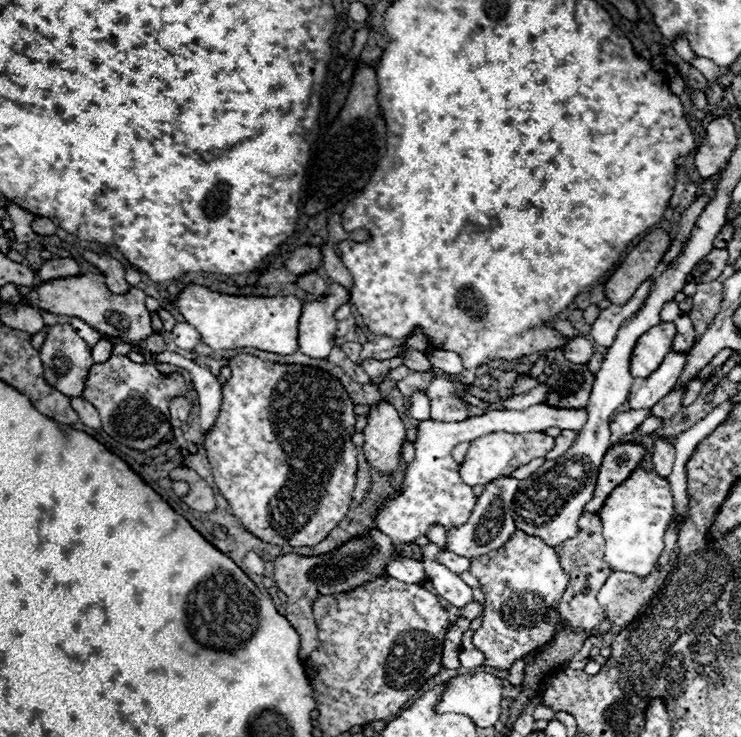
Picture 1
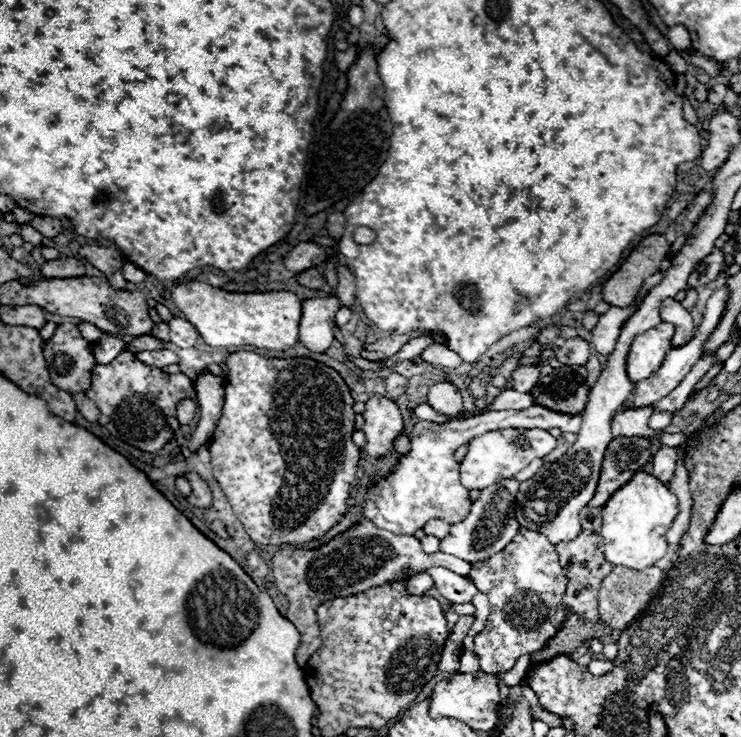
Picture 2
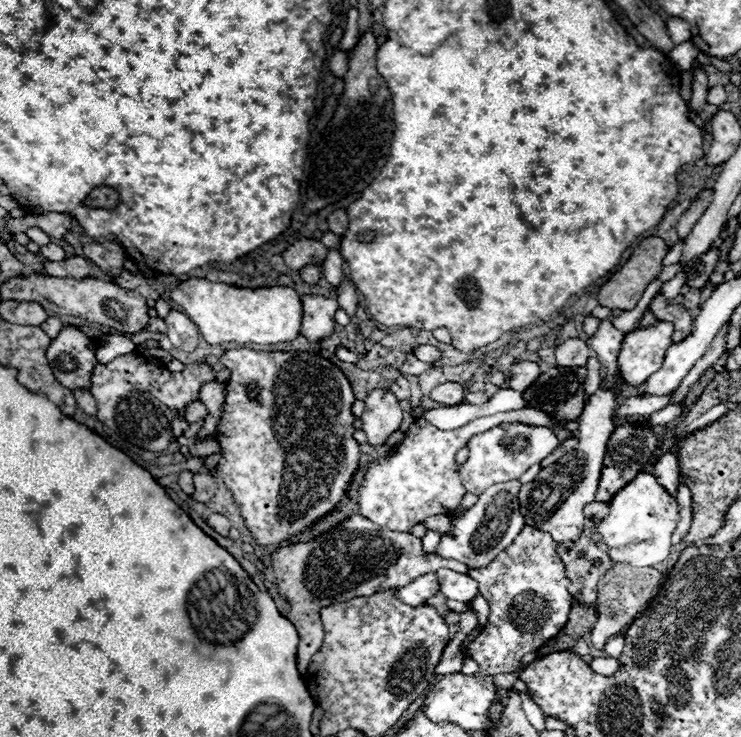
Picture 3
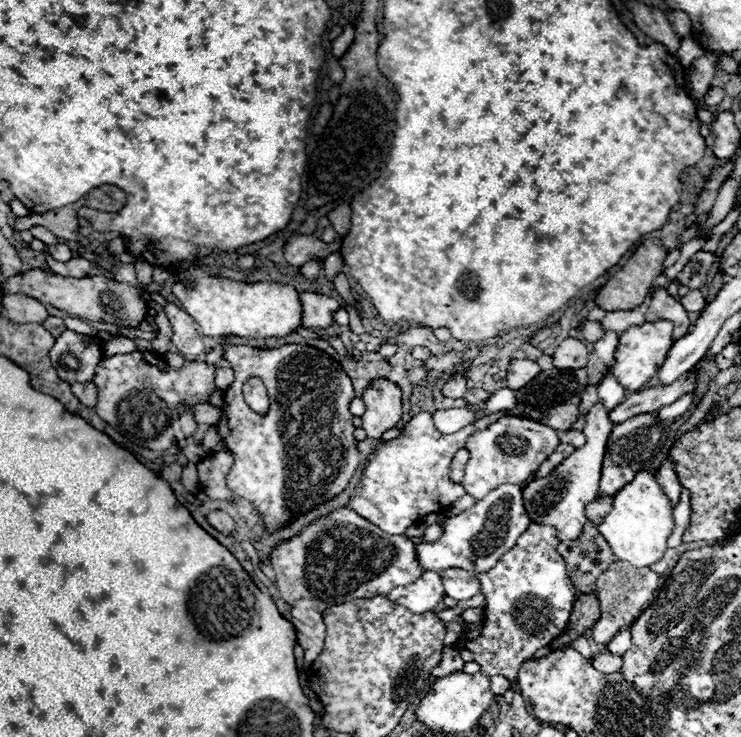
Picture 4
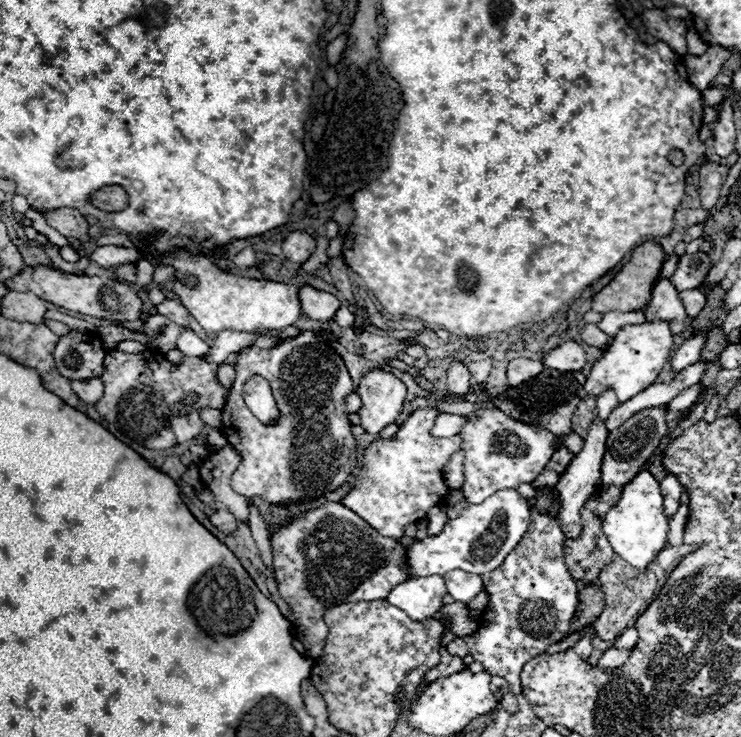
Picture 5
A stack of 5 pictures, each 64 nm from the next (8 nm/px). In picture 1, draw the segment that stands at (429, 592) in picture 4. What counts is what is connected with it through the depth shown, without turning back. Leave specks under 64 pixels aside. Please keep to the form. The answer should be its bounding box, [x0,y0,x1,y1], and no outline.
[388,560,426,584]

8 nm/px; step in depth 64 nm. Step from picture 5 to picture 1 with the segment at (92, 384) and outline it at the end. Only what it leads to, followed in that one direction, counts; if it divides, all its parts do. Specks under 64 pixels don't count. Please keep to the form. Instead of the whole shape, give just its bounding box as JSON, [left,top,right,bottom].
[72,396,100,428]

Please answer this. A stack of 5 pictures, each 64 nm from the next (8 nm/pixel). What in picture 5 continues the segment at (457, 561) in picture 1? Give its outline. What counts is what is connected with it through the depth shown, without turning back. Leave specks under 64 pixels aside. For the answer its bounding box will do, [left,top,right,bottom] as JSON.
[270,502,408,658]

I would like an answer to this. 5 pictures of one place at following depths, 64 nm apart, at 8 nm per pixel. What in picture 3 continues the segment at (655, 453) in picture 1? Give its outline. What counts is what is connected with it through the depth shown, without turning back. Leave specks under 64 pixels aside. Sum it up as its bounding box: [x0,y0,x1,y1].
[654,452,680,496]

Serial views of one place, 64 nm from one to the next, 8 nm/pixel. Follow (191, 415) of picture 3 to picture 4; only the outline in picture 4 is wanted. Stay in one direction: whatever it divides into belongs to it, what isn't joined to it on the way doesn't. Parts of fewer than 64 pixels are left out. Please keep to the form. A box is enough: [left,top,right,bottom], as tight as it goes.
[196,404,220,426]

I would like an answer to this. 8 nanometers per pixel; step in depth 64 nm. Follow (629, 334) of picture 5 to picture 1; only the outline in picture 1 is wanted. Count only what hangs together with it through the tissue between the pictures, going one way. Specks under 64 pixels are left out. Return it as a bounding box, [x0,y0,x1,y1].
[630,322,676,378]

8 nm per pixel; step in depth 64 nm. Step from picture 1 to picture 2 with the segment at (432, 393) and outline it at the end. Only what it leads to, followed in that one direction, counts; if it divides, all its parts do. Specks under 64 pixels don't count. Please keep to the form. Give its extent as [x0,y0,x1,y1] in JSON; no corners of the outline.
[428,382,462,416]

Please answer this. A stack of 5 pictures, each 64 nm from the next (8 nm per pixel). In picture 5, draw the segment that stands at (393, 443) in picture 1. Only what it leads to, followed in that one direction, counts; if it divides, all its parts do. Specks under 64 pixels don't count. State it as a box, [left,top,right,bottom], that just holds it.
[354,368,406,434]

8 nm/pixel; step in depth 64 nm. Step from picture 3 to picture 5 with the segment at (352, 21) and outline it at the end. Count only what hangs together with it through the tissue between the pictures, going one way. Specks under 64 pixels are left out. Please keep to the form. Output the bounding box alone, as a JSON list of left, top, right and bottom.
[326,34,346,66]

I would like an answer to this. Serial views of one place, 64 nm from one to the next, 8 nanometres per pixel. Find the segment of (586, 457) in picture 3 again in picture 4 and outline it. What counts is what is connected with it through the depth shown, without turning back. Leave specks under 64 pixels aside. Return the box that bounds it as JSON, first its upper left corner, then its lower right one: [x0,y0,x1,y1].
[522,402,612,542]

